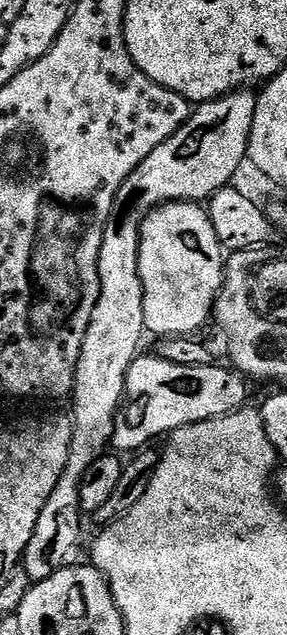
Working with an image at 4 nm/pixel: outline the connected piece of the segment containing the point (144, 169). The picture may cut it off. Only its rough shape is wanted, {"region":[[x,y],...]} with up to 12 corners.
{"region":[[257,95],[200,104],[119,185],[71,396],[67,465],[23,556],[33,583],[81,539],[147,335],[141,226],[208,201],[249,153]]}

